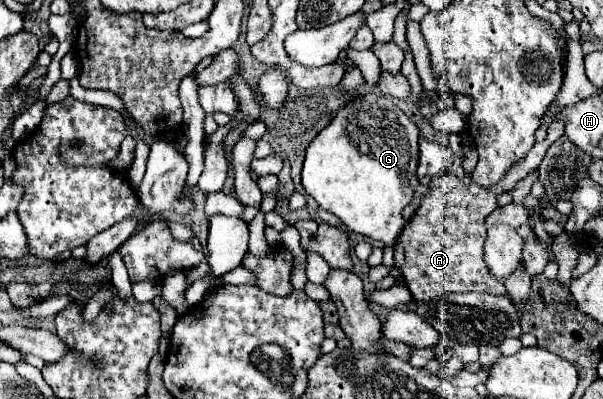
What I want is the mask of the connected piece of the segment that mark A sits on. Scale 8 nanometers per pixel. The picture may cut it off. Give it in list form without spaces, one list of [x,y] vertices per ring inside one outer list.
[[[556,121],[548,127],[546,139],[542,143],[534,143],[530,153],[498,181],[494,187],[480,187],[478,183],[464,185],[456,175],[446,173],[430,183],[430,193],[422,199],[418,213],[406,225],[404,233],[396,243],[394,265],[402,271],[406,287],[412,297],[422,303],[446,293],[472,293],[484,291],[492,295],[506,295],[506,287],[502,281],[494,279],[490,269],[484,263],[484,241],[486,241],[486,217],[490,211],[498,207],[498,197],[516,187],[516,183],[526,177],[528,171],[536,169],[546,153],[546,149],[564,135],[564,123]]]

